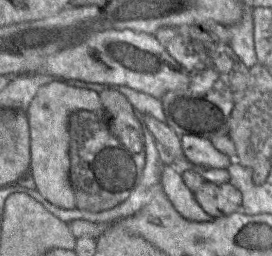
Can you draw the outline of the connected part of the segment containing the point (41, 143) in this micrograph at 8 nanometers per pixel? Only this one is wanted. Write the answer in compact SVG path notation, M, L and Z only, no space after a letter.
M56 81L41 86L25 111L30 131L29 171L36 190L51 204L63 209L76 207L70 182L69 117L80 110L102 111L99 93Z

